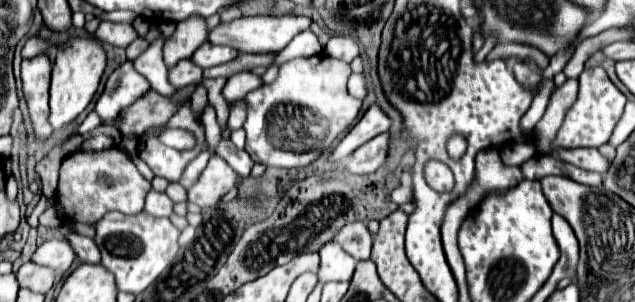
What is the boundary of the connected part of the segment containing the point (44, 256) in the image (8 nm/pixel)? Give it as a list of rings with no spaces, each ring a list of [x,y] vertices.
[[[66,239],[44,241],[32,255],[32,263],[40,265],[40,267],[50,267],[58,275],[66,273],[70,269],[70,265],[74,263],[74,259],[76,259],[76,253],[72,251],[72,247]]]

